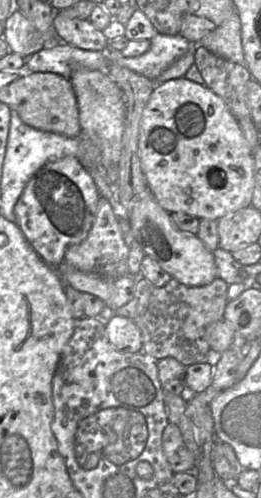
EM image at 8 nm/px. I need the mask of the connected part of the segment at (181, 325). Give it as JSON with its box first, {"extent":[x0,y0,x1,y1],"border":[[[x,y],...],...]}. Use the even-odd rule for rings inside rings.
{"extent":[114,277,228,366],"border":[[[142,277],[136,278],[132,299],[114,310],[114,315],[129,318],[140,330],[142,336],[142,351],[156,360],[173,357],[185,366],[202,361],[211,361],[215,356],[212,354],[206,339],[207,327],[223,319],[224,310],[228,303],[228,284],[220,279],[214,279],[210,284],[204,286],[186,286],[175,278],[163,287],[157,287]]]}

